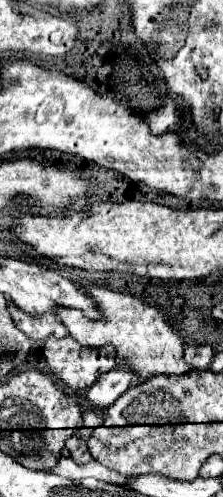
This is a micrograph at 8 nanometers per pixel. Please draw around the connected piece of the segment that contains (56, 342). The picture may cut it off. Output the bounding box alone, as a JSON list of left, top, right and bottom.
[43,336,117,392]

